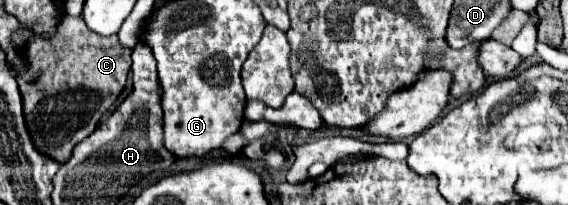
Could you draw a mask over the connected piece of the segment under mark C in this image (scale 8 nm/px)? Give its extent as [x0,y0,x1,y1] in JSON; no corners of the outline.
[17,16,131,164]

